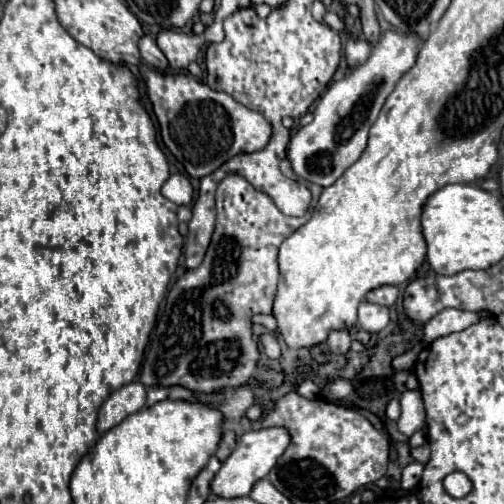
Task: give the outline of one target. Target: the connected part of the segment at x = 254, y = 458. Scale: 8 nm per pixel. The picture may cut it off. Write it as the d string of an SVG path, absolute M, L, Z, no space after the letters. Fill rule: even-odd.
M271 426L271 428L245 432L237 440L237 448L233 450L233 454L221 464L221 470L217 472L215 480L211 482L213 494L217 494L221 498L247 496L251 492L253 484L271 472L271 468L277 464L279 456L287 450L289 442L291 442L291 436L289 436L287 428L283 428L283 426Z

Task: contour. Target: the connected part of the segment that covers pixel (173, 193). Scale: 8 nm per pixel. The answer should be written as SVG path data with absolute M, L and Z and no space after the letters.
M173 174L161 188L161 194L175 202L175 204L191 204L193 200L193 186L183 174Z

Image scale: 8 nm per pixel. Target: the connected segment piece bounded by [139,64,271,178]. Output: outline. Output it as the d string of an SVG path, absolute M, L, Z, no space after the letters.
M139 64L147 96L159 120L159 132L169 152L183 164L191 178L203 178L241 152L263 150L271 138L271 124L247 106L235 102L225 92L215 92L207 84L187 74L163 74L147 64Z

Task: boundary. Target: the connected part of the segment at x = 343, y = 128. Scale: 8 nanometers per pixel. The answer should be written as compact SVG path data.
M389 30L381 36L381 40L373 46L373 52L369 56L369 60L361 66L357 66L351 74L347 74L343 80L331 84L323 96L317 100L315 104L315 112L313 112L313 122L303 126L301 130L297 130L289 142L289 148L287 148L287 158L291 160L291 166L293 166L293 172L303 178L303 180L309 180L313 184L319 184L319 186L331 186L359 156L361 152L365 150L367 146L367 136L369 136L369 128L373 126L373 122L377 120L387 96L393 92L397 80L415 64L417 60L417 52L419 52L419 36L405 36L401 32L395 32L395 30Z

